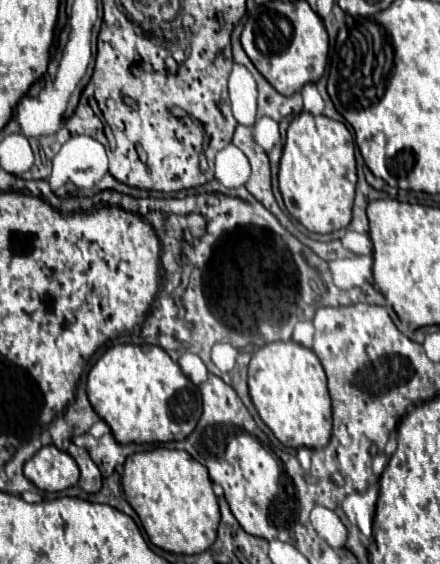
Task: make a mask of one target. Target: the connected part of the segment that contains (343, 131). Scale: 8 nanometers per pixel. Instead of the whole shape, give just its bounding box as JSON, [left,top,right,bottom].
[278,115,356,233]

